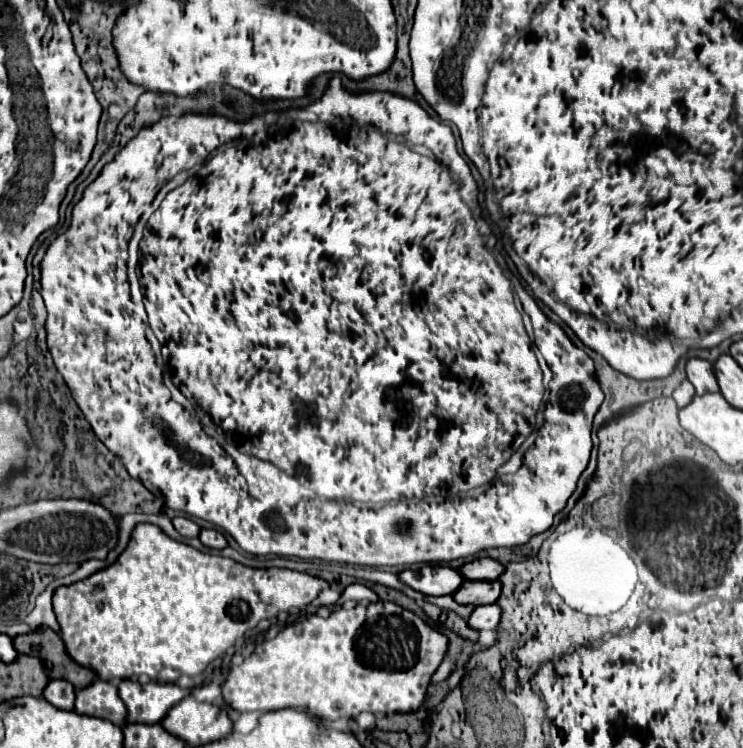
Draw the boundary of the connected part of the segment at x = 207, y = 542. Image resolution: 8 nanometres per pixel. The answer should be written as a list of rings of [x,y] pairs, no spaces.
[[[203,529],[199,533],[199,539],[201,539],[201,543],[205,547],[211,547],[211,549],[225,549],[227,547],[225,537],[219,531],[215,531],[215,529]]]

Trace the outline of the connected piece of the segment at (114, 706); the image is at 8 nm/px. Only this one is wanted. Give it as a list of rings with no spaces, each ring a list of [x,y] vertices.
[[[93,679],[93,683],[75,695],[75,711],[125,725],[125,705],[117,695],[117,685]]]

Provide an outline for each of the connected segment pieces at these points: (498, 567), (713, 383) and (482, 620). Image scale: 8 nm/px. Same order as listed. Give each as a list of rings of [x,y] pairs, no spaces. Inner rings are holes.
[[[475,559],[471,563],[465,563],[459,573],[469,581],[493,581],[503,573],[503,563],[495,559]]]
[[[689,359],[687,361],[687,379],[693,383],[697,395],[719,391],[713,365],[705,359]]]
[[[495,603],[493,605],[481,605],[481,607],[475,607],[471,617],[467,619],[467,625],[475,631],[495,629],[499,623],[499,615],[501,615],[501,609]]]

